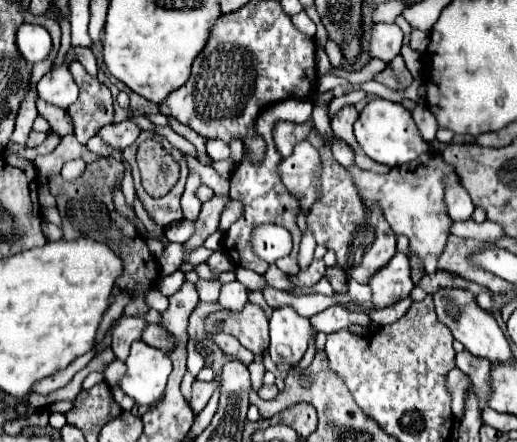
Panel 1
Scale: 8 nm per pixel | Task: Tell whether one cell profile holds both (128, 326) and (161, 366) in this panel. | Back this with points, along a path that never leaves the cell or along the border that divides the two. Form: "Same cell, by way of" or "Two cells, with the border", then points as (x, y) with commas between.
Two cells, with the border (125, 362), (131, 351), (131, 345), (133, 344), (133, 341), (140, 340)

